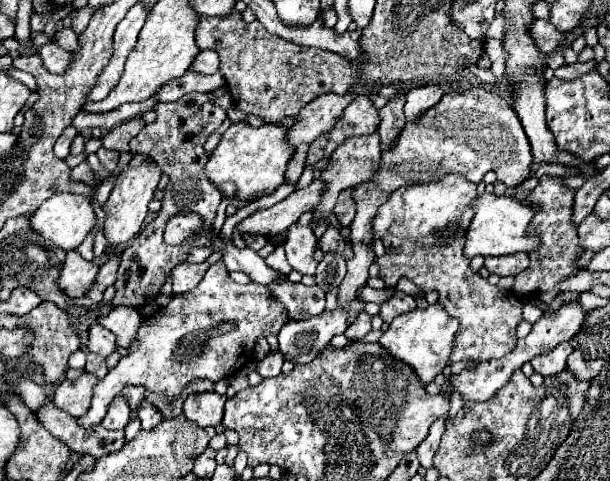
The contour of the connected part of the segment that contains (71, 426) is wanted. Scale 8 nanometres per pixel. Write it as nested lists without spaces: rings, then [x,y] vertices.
[[[51,401],[41,411],[37,411],[37,417],[53,437],[57,437],[61,443],[65,443],[71,451],[79,455],[91,455],[99,459],[113,451],[119,451],[125,445],[123,431],[109,431],[101,425],[85,431],[77,425],[75,417],[65,415],[65,411],[53,407]]]

